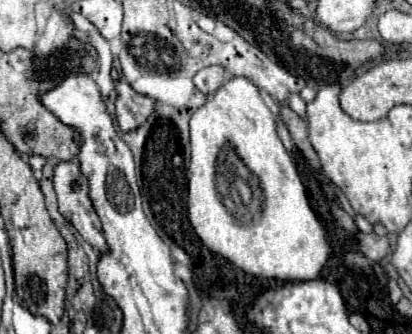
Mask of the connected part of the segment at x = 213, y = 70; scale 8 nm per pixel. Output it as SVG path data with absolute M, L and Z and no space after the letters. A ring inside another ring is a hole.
M222 65L204 67L194 75L194 85L198 87L198 91L206 95L212 95L224 81L226 81L226 69Z

